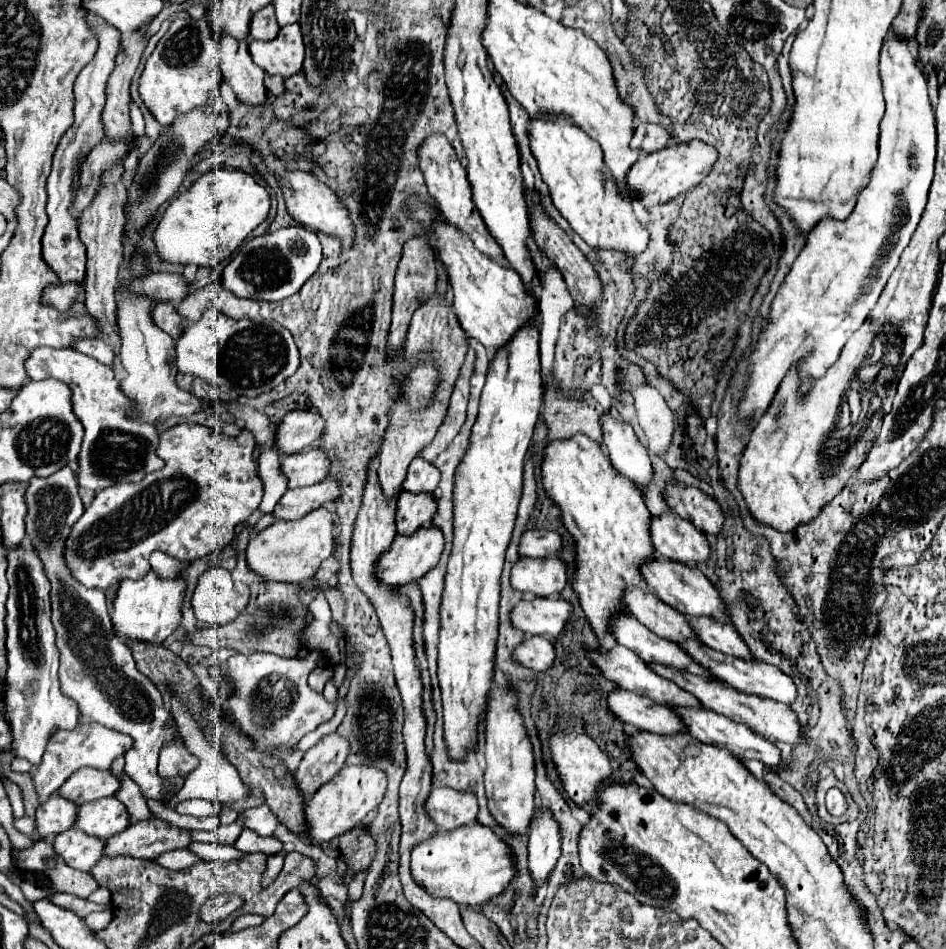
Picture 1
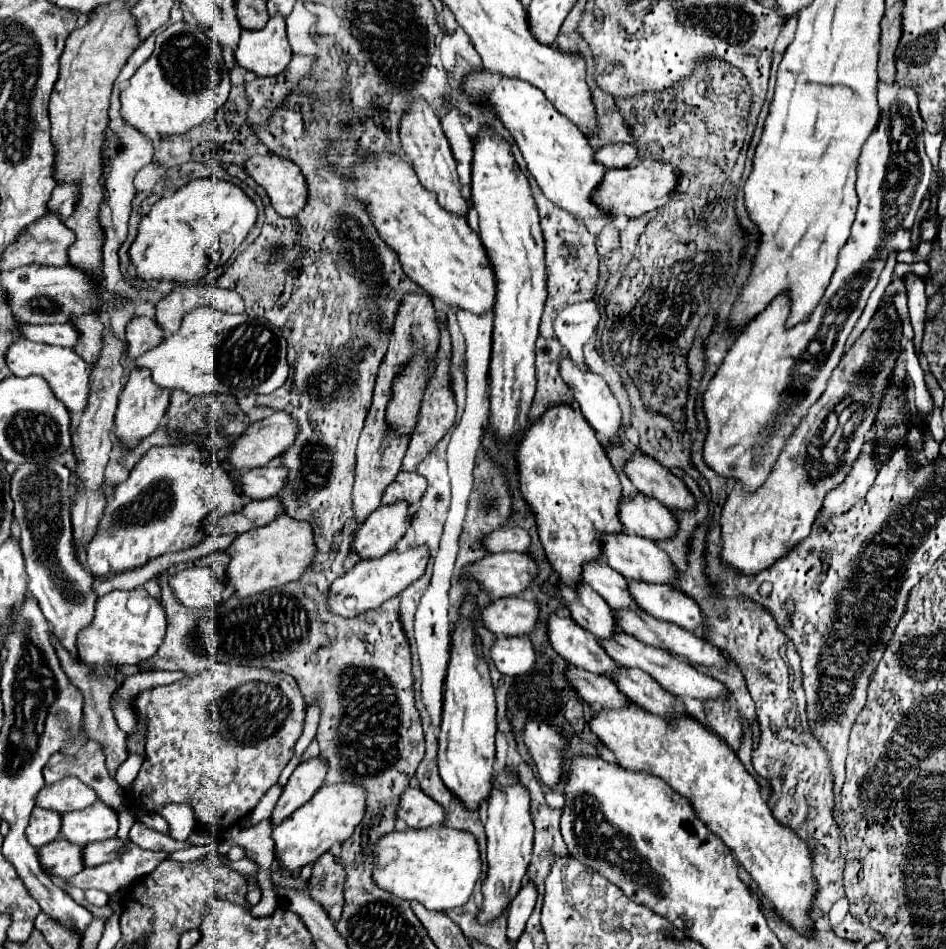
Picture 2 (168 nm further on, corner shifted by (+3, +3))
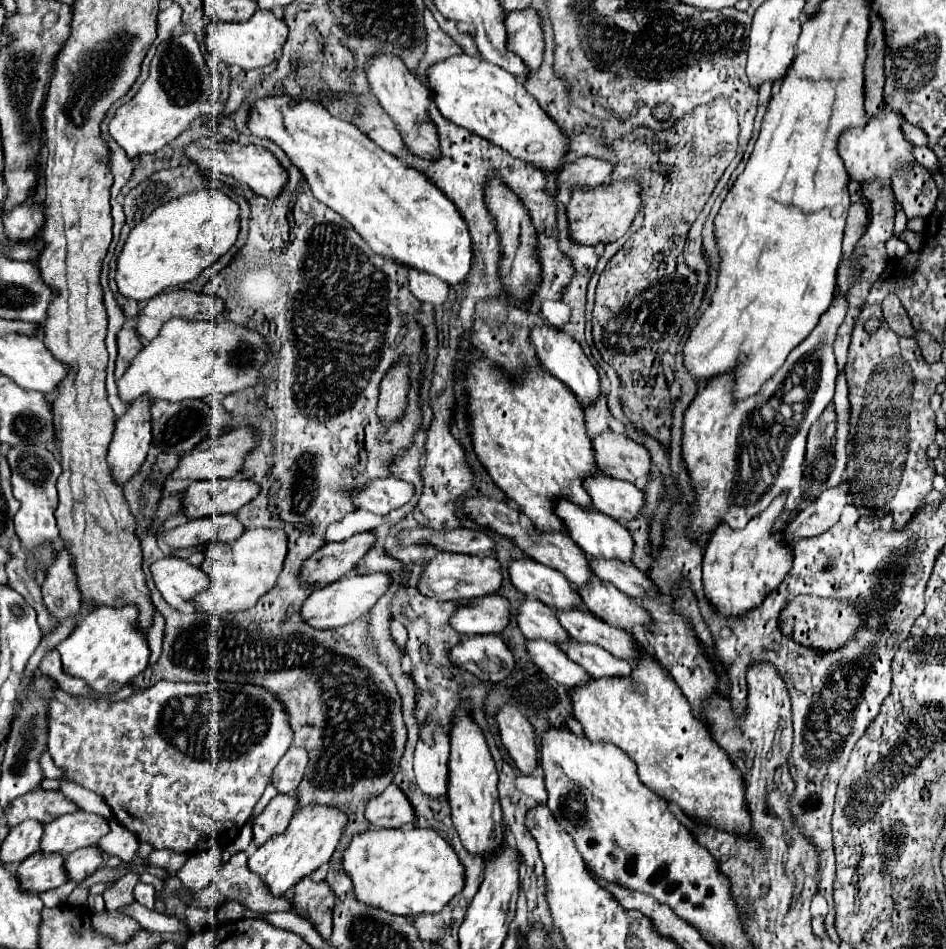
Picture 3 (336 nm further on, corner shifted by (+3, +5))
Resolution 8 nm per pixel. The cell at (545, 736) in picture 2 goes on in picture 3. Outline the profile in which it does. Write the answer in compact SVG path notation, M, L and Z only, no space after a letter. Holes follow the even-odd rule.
M505 706L497 712L497 724L501 742L507 748L509 756L515 760L517 768L523 774L533 774L533 770L539 766L539 748L535 728L527 716L523 716L513 706Z

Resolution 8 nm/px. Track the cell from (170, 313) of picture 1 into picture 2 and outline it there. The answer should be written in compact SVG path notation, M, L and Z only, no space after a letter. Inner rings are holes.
M133 318L127 324L127 354L129 358L139 358L147 350L155 348L163 340L163 330L151 318Z

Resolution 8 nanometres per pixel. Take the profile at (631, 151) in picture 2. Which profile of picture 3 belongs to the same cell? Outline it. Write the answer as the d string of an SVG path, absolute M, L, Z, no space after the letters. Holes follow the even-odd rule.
M583 156L577 158L571 164L565 164L563 170L559 172L559 182L565 186L599 186L599 184L607 184L611 180L611 174L615 170L615 164L601 160L601 158L593 158L593 156Z

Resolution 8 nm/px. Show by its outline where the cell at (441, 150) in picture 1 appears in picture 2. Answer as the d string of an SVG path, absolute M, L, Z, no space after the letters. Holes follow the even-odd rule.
M415 100L415 104L407 106L405 116L399 122L399 138L401 138L403 152L405 152L407 160L411 162L413 170L417 172L421 184L437 194L437 200L445 210L459 214L459 216L467 216L465 214L467 200L461 194L461 184L459 184L459 176L455 170L457 164L451 154L451 146L447 142L447 136L443 134L439 118L435 116L433 108L425 100Z

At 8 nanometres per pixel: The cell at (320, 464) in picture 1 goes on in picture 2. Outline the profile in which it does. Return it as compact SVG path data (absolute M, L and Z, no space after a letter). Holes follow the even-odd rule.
M281 466L253 468L241 474L239 492L251 500L265 500L275 496L287 480L287 470Z

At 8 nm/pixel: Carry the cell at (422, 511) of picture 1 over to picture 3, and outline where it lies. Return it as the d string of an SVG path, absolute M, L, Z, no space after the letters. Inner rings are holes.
M359 532L341 542L329 542L319 552L315 552L301 570L301 580L305 584L325 586L331 584L357 566L357 562L371 550L375 544L373 532Z

